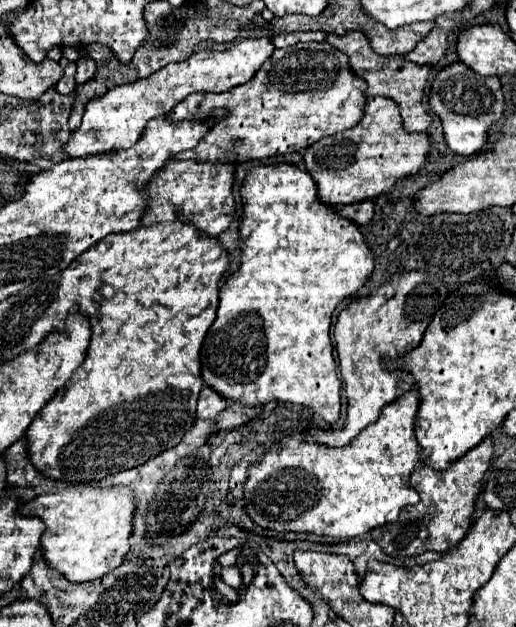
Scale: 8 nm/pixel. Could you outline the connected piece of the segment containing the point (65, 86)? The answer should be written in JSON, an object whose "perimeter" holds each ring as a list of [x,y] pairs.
{"perimeter":[[[70,62],[70,64],[64,68],[64,78],[56,84],[56,90],[58,90],[60,94],[72,94],[72,92],[74,92],[74,88],[76,88],[74,74],[76,74],[76,64]]]}

